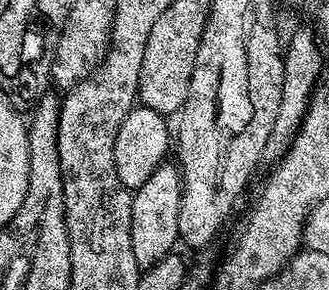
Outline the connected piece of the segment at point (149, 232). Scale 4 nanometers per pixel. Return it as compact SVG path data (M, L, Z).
M163 163L159 169L152 171L148 183L144 183L132 193L132 255L136 255L139 270L145 271L171 252L173 245L179 244L178 220L182 206L182 170L174 163Z

